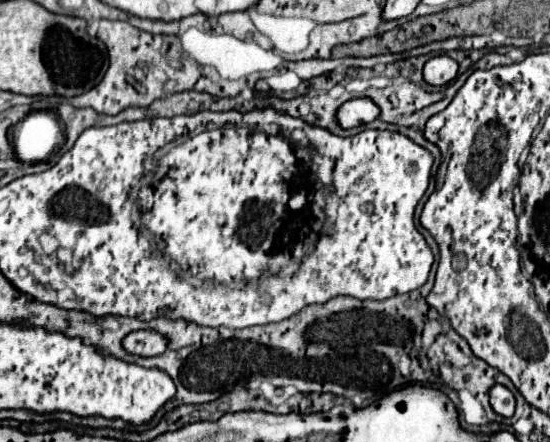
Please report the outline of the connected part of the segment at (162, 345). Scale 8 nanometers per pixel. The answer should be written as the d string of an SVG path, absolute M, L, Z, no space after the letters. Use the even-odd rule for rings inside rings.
M133 331L121 341L121 345L127 353L153 357L167 349L167 339L161 337L157 331Z

